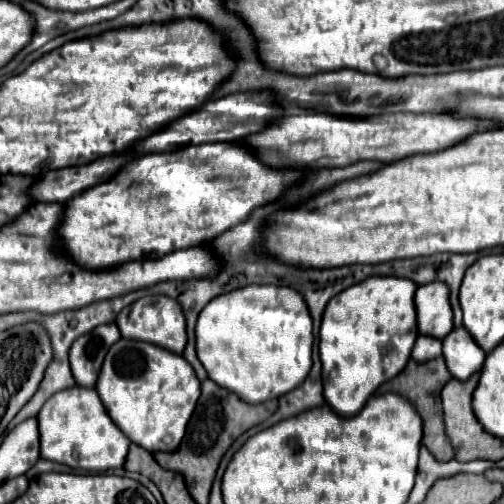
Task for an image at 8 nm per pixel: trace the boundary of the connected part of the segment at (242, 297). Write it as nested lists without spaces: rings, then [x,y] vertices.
[[[251,284],[221,294],[203,308],[195,328],[197,356],[213,382],[229,388],[249,404],[259,404],[291,392],[307,378],[311,370],[311,330],[311,314],[307,312],[307,304],[303,304],[303,296],[299,296],[299,292],[287,286]]]

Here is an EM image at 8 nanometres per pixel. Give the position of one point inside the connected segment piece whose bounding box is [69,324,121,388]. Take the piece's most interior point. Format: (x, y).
(87, 353)

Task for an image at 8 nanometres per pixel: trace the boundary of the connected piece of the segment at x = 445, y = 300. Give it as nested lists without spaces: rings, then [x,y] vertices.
[[[429,282],[415,292],[419,332],[435,338],[445,338],[453,328],[453,310],[449,288],[443,282]]]

